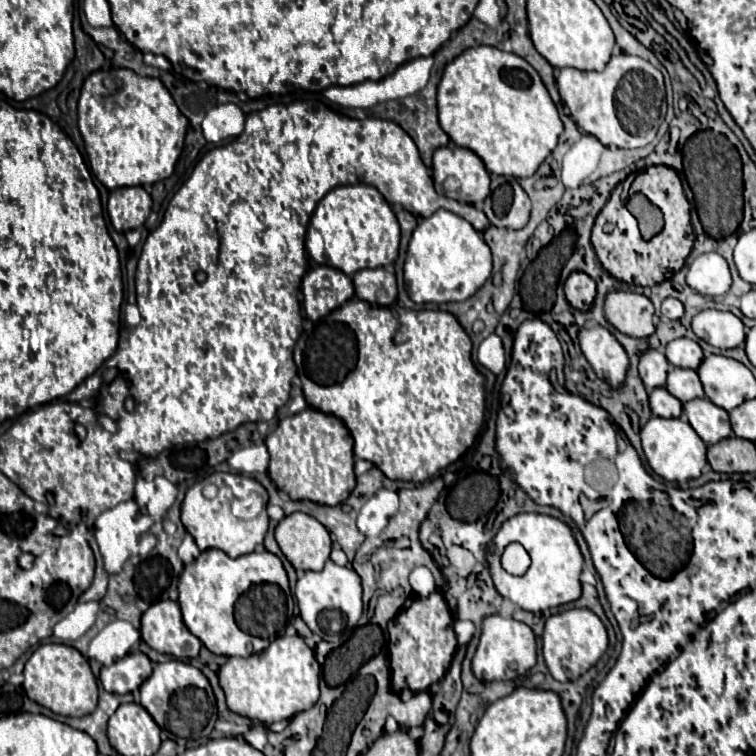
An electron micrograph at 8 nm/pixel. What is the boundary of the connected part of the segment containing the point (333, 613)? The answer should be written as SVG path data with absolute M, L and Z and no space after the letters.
M328 560L320 572L304 572L296 582L294 596L298 600L300 616L306 626L326 642L344 644L352 636L362 616L360 576L352 568L338 566L332 560Z

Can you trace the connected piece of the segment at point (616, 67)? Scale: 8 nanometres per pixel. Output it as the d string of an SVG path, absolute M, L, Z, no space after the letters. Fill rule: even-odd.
M620 52L612 56L602 72L584 72L578 68L562 68L558 72L558 92L564 104L570 108L570 116L578 128L596 136L604 146L640 148L656 138L656 132L666 112L664 76L648 60ZM618 100L622 102L622 128L618 120Z

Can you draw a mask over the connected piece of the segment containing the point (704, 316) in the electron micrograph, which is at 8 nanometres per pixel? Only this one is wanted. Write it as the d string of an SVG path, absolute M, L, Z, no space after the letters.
M702 310L694 316L692 330L700 340L722 350L742 346L746 338L742 320L732 312L722 310Z

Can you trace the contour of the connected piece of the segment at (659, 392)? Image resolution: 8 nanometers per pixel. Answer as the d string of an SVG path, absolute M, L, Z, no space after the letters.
M656 388L650 394L650 408L652 408L652 414L660 418L680 418L682 416L682 402L674 398L666 388Z

